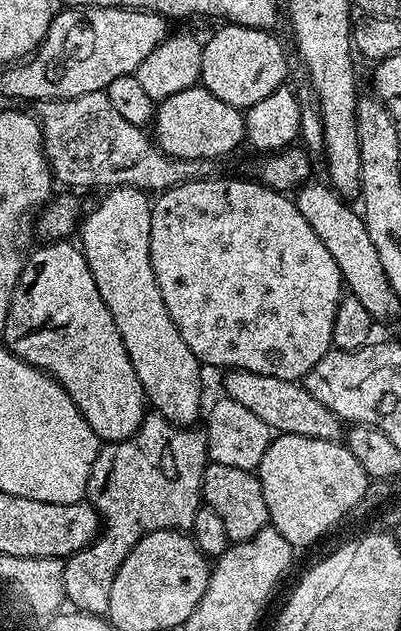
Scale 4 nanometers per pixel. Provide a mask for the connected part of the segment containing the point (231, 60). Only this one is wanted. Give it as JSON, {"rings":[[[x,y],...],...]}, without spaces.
{"rings":[[[223,24],[219,31],[203,42],[203,55],[201,56],[201,72],[199,73],[201,85],[217,100],[225,100],[225,104],[246,108],[257,104],[257,100],[265,100],[273,91],[288,81],[287,79],[287,54],[283,46],[274,38],[274,33],[265,30],[254,30],[248,26]]]}

